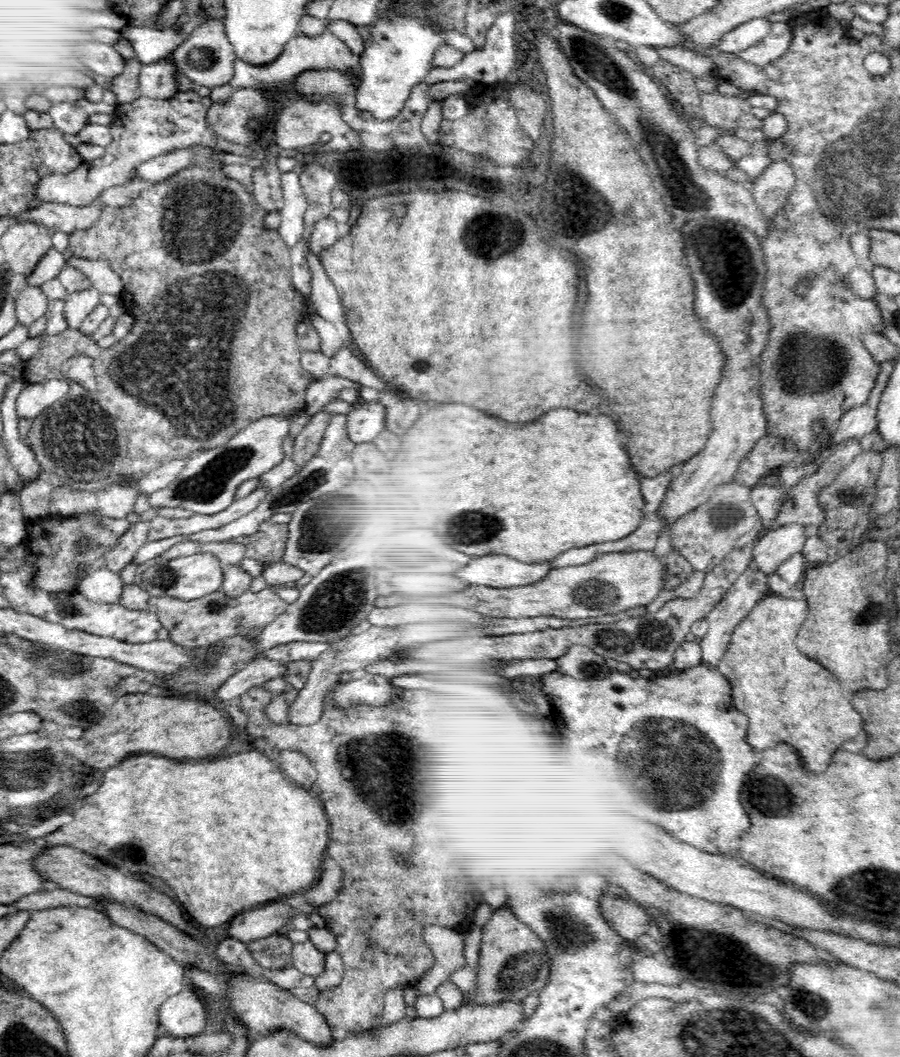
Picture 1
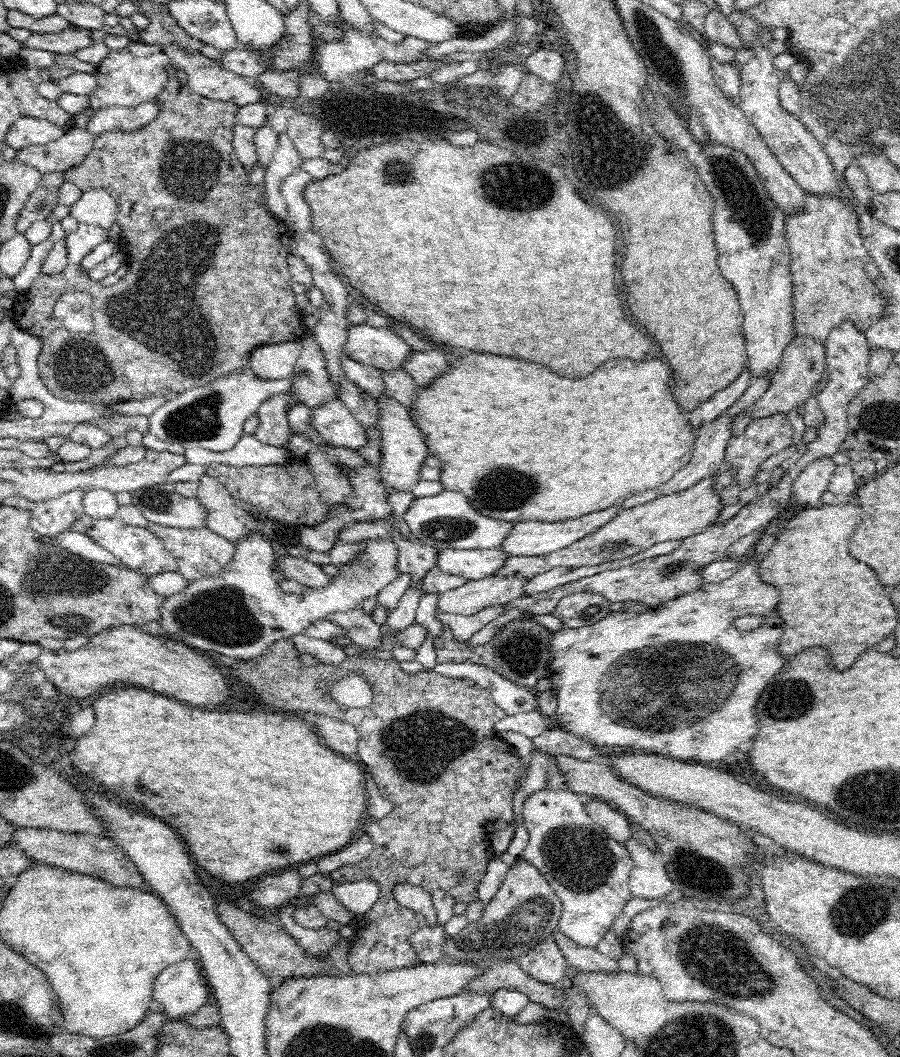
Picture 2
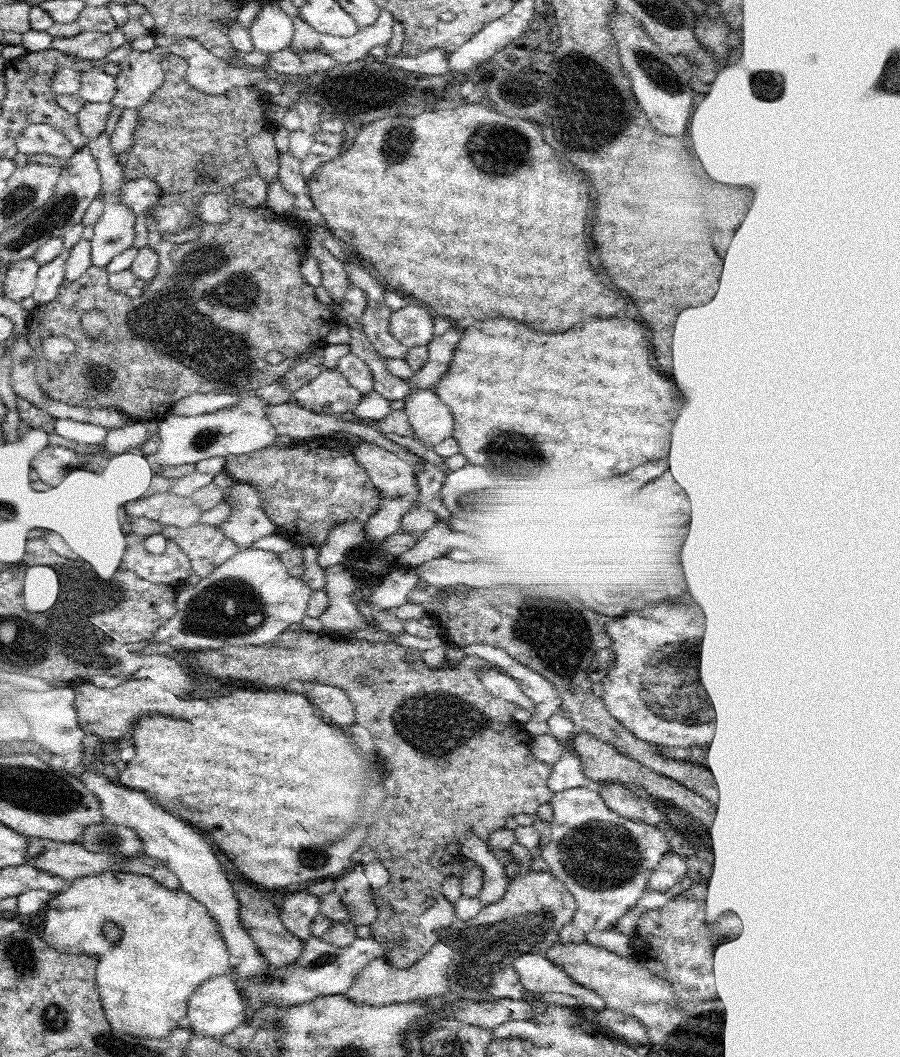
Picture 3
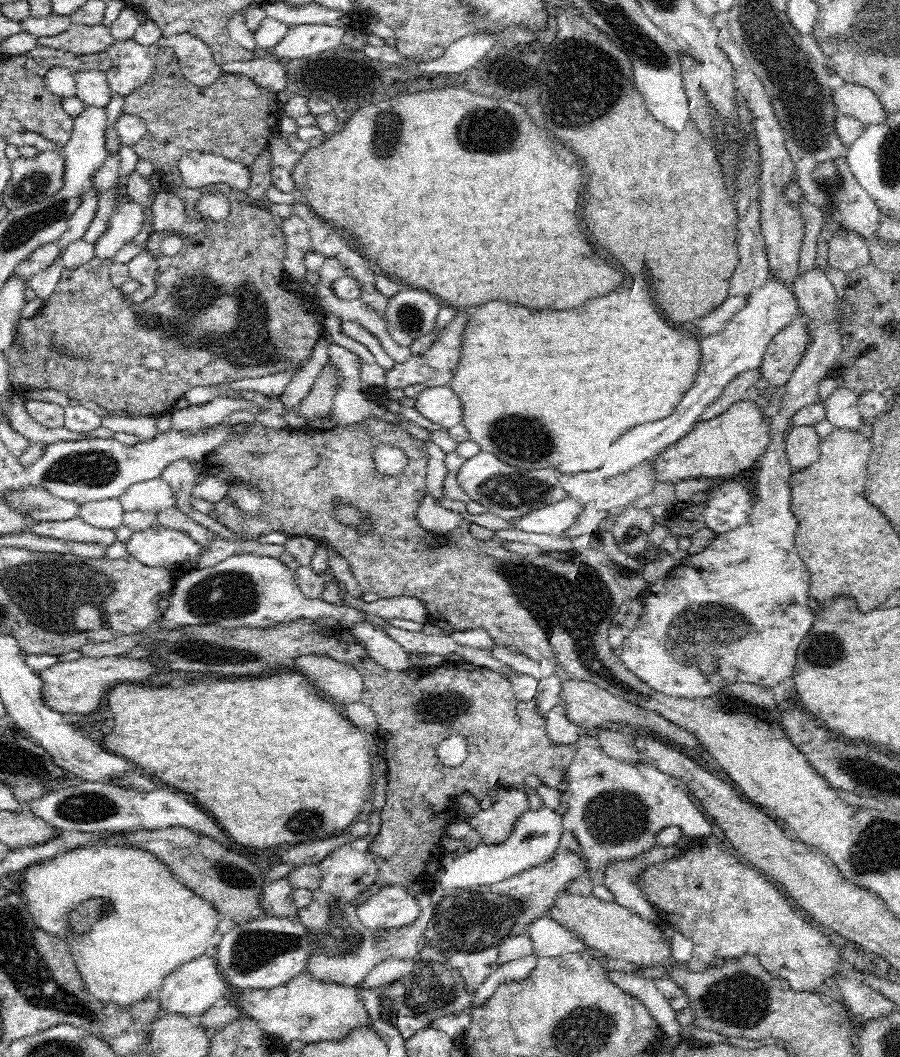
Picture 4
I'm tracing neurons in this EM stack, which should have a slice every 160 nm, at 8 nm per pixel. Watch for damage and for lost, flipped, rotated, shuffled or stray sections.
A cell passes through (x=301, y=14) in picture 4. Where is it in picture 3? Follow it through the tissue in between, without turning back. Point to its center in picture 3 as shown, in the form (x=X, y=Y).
(x=323, y=11)

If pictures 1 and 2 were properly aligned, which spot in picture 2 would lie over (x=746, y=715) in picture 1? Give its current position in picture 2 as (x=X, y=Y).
(x=774, y=628)

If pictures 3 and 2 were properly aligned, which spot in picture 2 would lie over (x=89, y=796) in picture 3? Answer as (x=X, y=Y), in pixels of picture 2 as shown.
(x=40, y=769)

